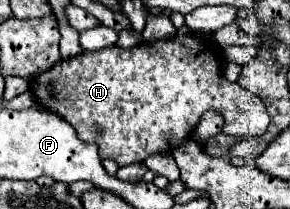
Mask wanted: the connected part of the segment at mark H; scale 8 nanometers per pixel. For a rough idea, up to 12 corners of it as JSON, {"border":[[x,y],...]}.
{"border":[[190,32],[60,60],[30,80],[100,160],[170,154],[204,112],[268,128]]}

